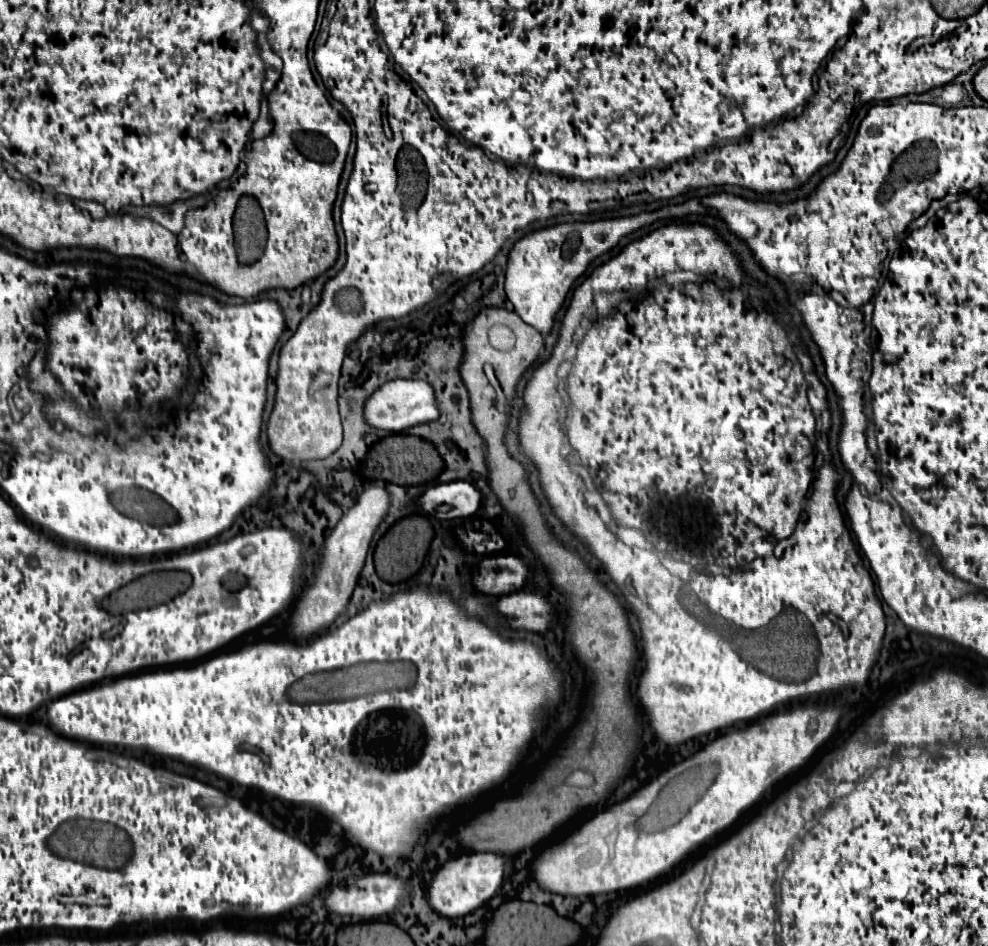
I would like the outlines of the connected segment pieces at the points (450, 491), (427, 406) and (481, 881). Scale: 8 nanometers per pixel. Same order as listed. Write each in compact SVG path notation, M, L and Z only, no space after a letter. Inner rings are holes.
M452 481L444 485L430 487L420 497L420 507L436 519L456 519L470 517L482 505L482 493L468 481Z
M396 379L396 381L384 383L368 399L368 405L364 409L364 417L376 429L404 431L404 429L410 429L410 427L420 425L420 423L436 421L436 417L440 417L440 409L436 405L434 389L428 381L422 381L422 379Z
M472 853L448 861L434 872L428 884L426 897L430 899L430 906L444 917L462 917L472 913L500 889L504 867L506 857L494 853Z

